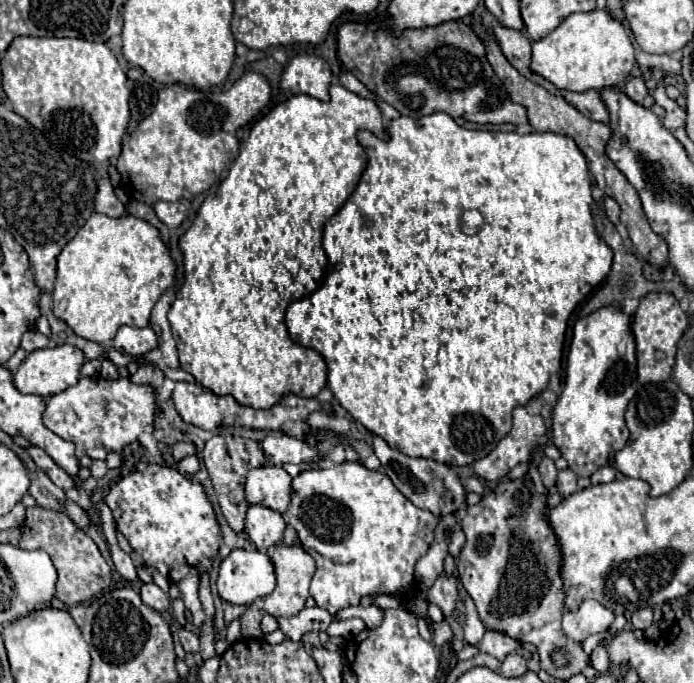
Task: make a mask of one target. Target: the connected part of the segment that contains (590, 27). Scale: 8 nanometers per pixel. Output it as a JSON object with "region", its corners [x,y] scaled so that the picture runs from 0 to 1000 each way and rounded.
{"region":[[[854,15],[817,23],[794,50],[768,61],[762,100],[805,132],[846,135],[895,123],[909,108],[912,94],[912,67],[898,35],[883,29],[875,15]]]}

